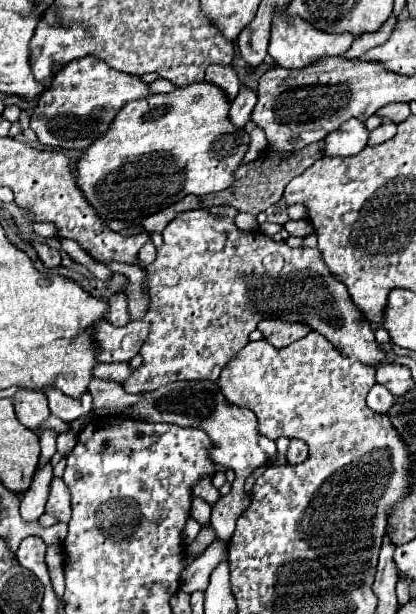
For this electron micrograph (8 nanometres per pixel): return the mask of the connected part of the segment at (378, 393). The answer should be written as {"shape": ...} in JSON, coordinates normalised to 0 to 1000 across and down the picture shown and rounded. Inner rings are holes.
{"shape":[[[899,627],[889,634],[889,640],[885,640],[880,656],[904,673],[933,673],[933,663],[942,663],[947,647],[942,647],[942,640],[923,627]]]}

